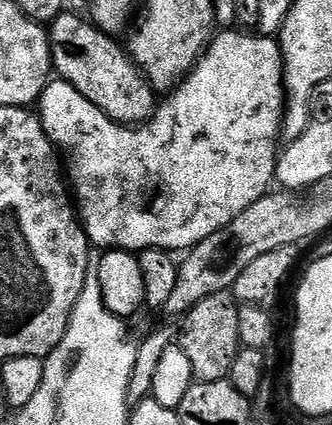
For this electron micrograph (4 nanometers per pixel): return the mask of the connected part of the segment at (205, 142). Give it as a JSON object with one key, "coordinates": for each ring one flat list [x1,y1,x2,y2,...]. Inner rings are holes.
{"coordinates":[[222,32,211,41,206,47,203,55,198,60,198,65,174,87,173,91,165,95,166,98,157,103,154,117,149,122,137,127,121,126,120,123,112,121,104,112,91,108,88,100,76,92,76,88,67,86,58,80,47,82,42,97,36,103,36,113,42,122,44,132,48,140,53,144,54,149,64,159,64,170,68,175,69,185,72,187,72,198,76,203,76,213,82,223,82,229,86,231,90,239,91,247,102,246,103,251,107,250,129,250,141,252,148,248,160,248,171,252,189,251,196,244,208,240,212,232,220,232,244,208,252,208,256,200,260,200,271,189,275,181,274,167,278,165,280,153,280,135,282,133,282,115,286,92,282,84,282,47,273,37,261,36,257,38,254,32]]}

